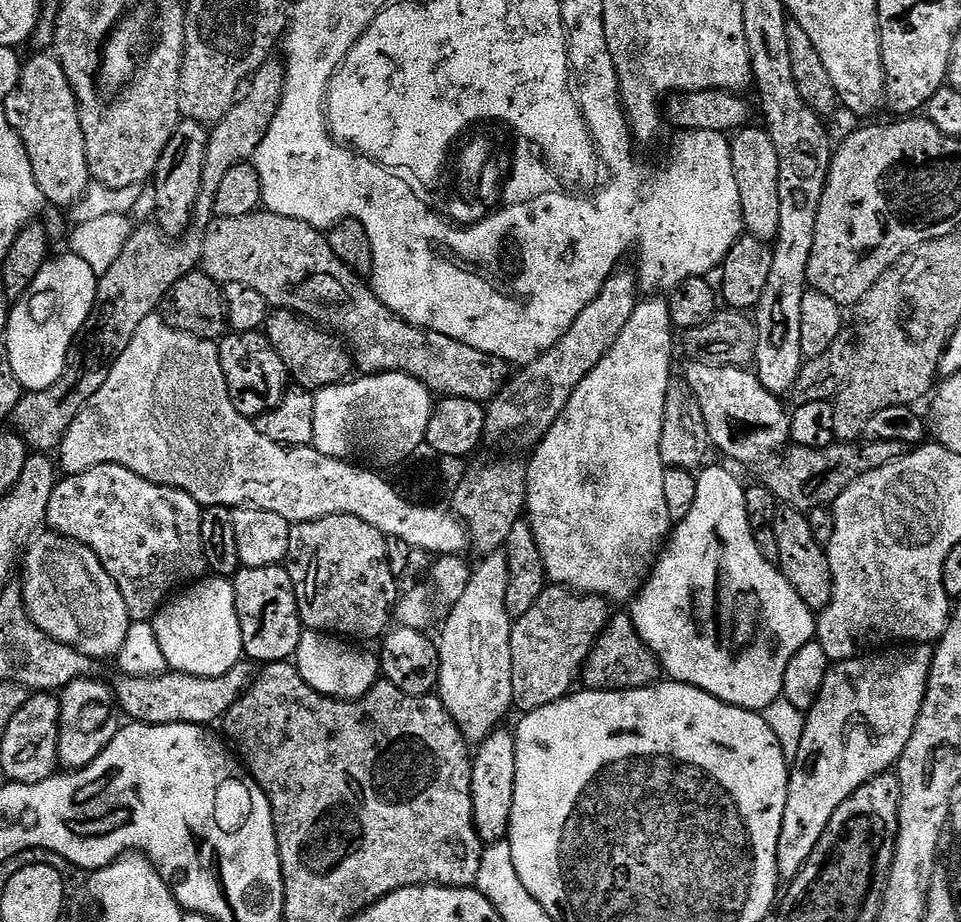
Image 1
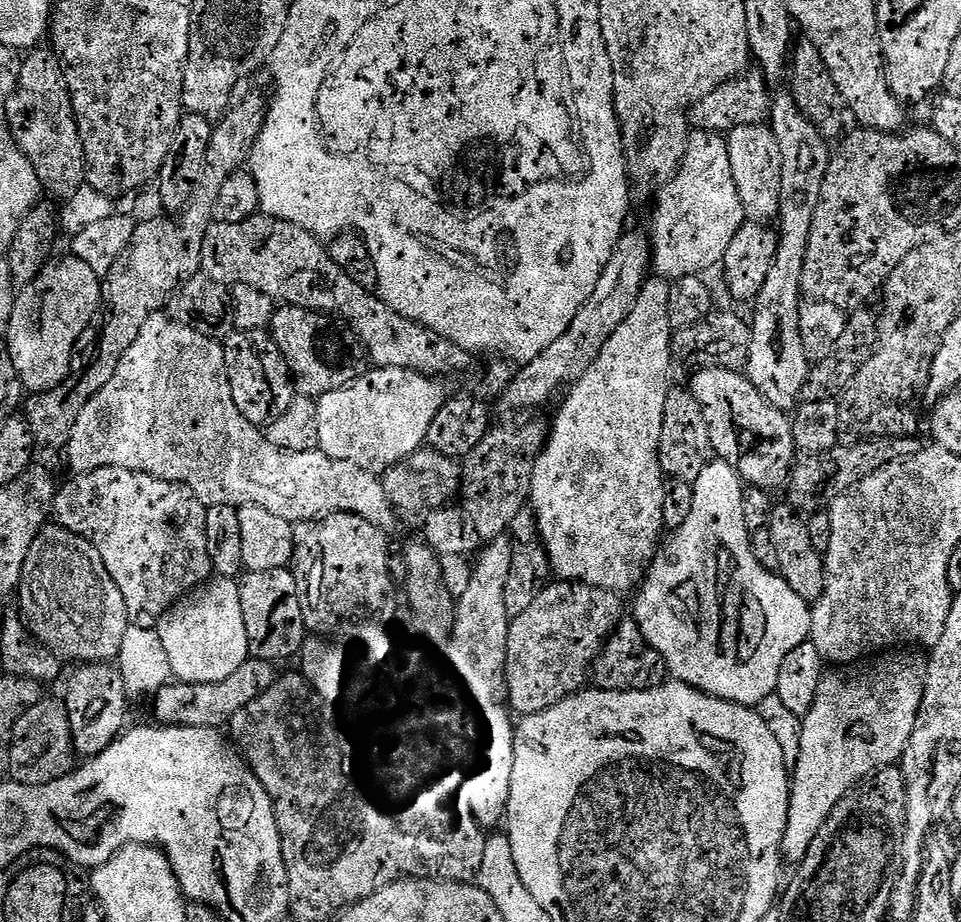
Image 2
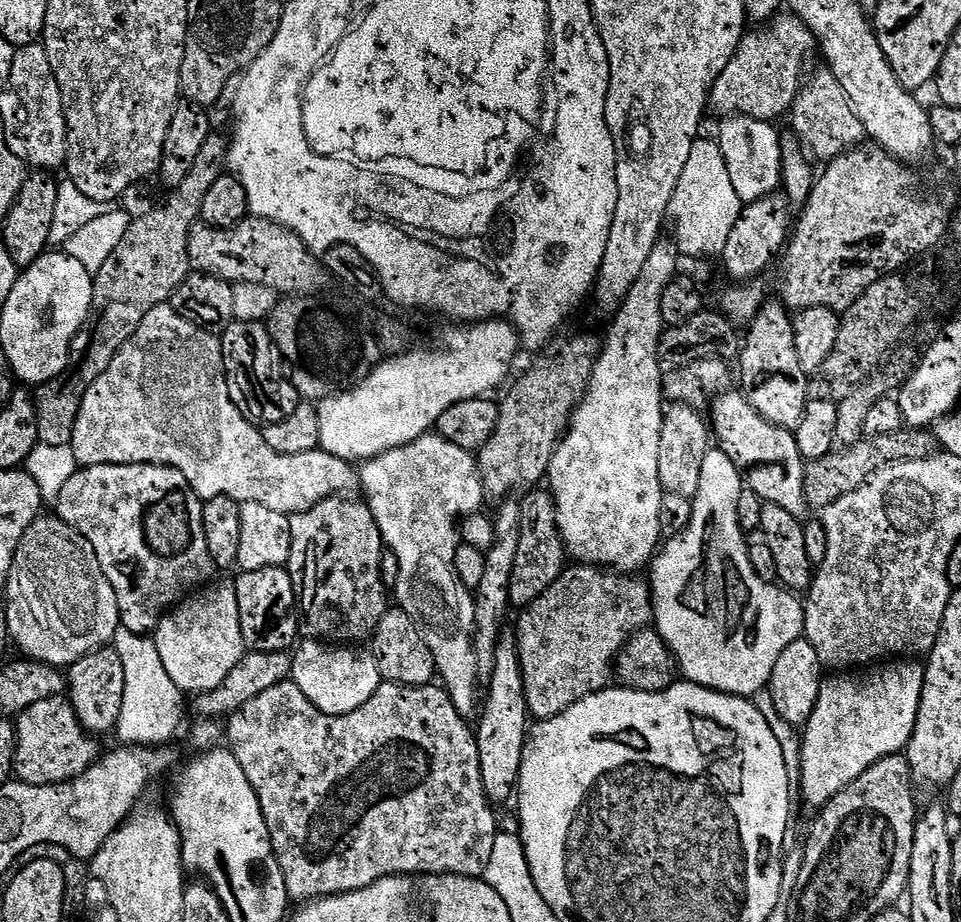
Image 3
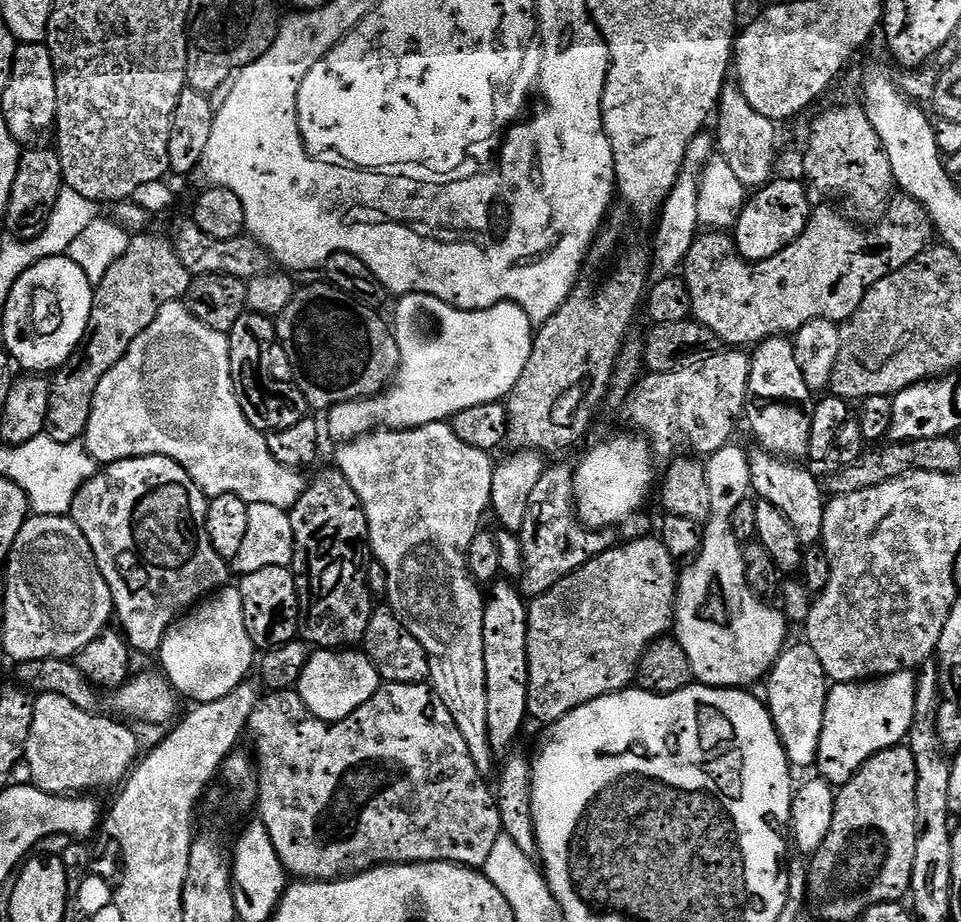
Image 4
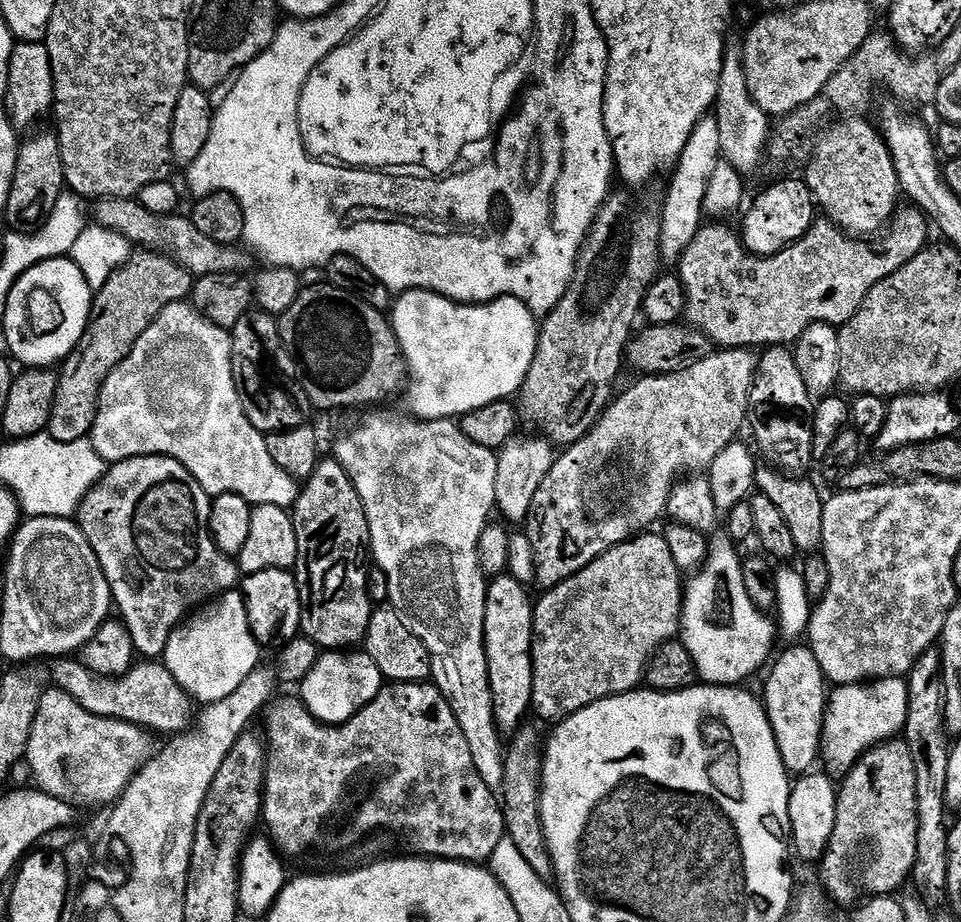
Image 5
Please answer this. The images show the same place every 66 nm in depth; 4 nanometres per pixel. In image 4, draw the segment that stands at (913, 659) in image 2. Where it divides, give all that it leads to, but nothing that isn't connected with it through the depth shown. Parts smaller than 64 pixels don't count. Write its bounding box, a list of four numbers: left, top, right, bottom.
[815,670,918,786]

